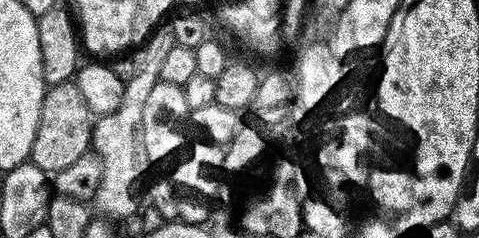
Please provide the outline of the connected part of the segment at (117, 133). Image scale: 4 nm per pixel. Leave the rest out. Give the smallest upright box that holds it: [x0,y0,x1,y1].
[90,29,173,220]

